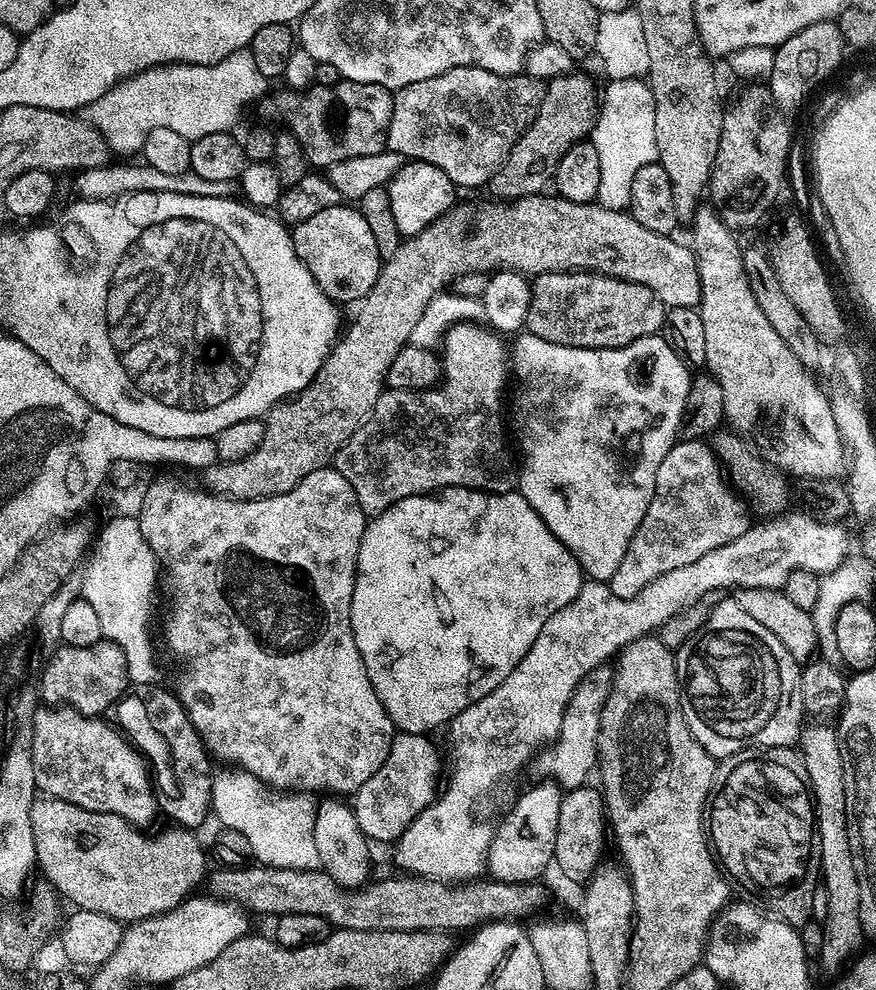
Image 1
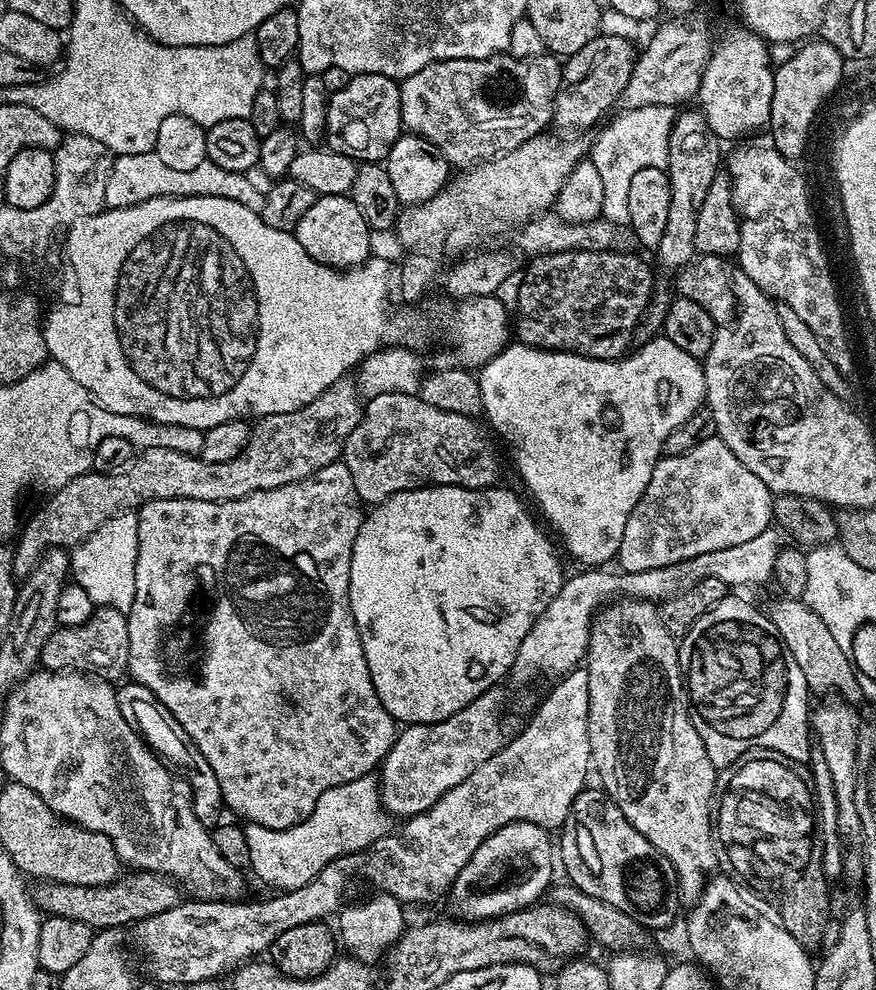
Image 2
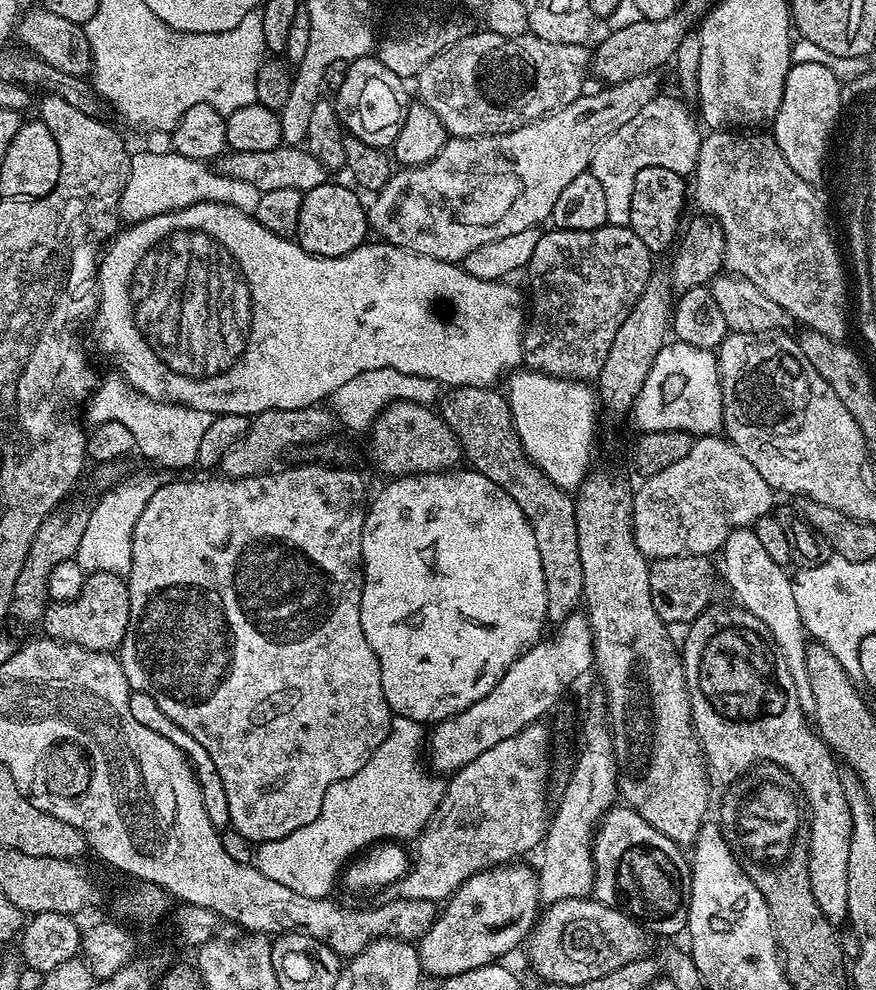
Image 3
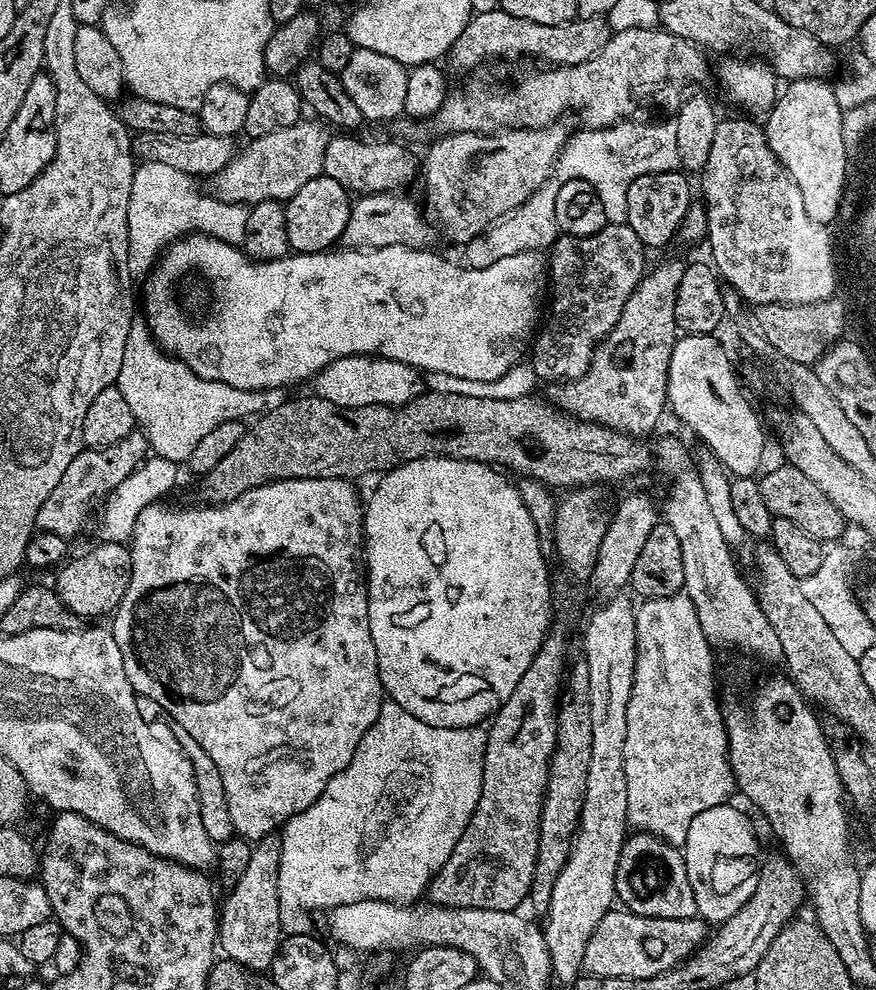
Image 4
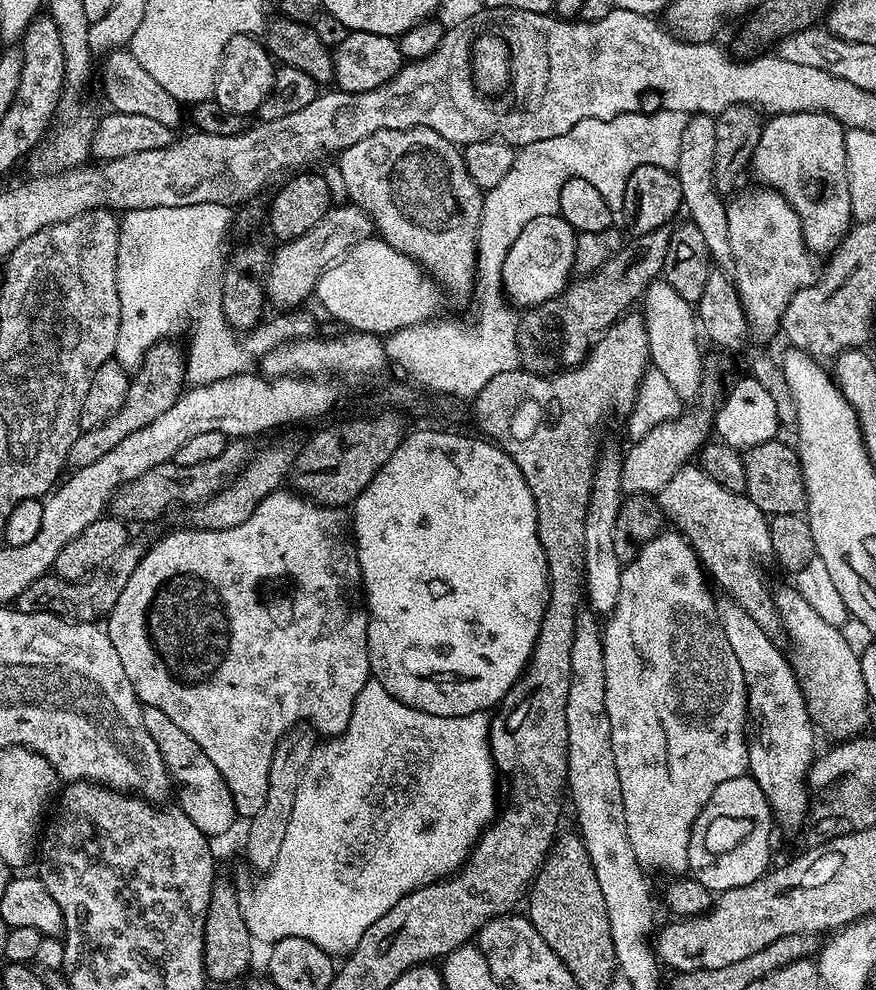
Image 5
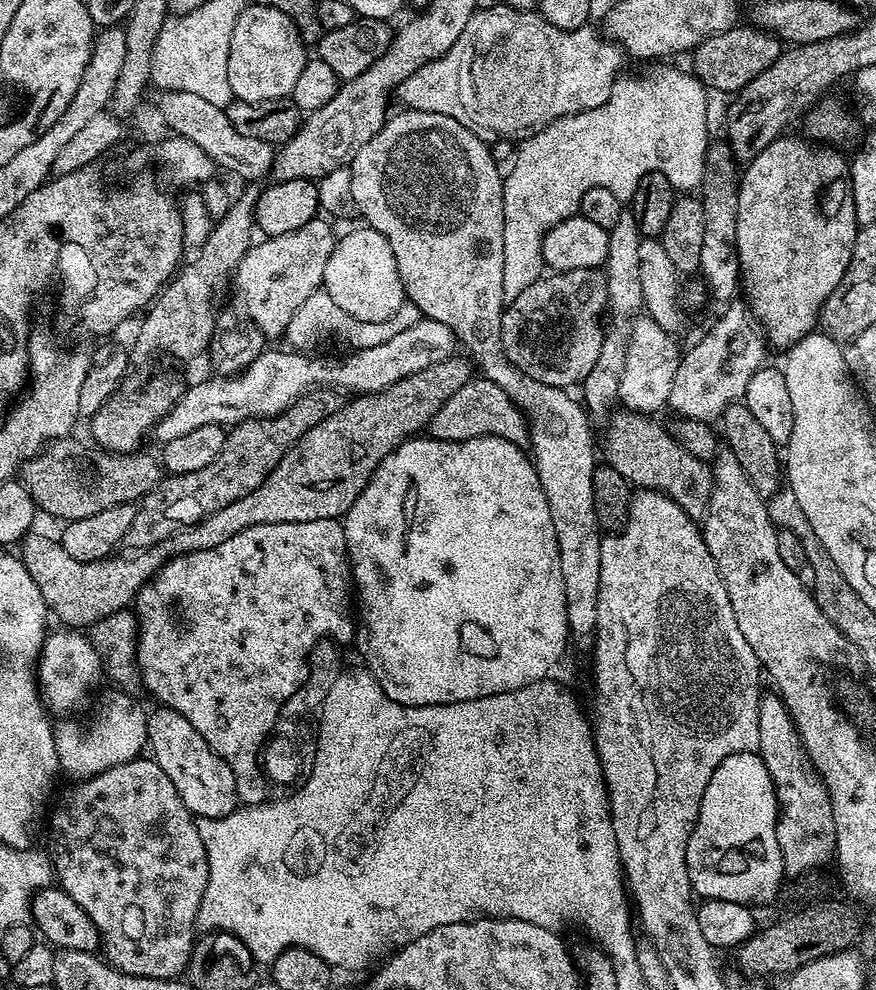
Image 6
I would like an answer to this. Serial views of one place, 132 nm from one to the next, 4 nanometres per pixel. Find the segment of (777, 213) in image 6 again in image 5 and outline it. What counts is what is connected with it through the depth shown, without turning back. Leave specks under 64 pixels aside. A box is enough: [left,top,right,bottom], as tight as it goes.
[752,112,853,254]

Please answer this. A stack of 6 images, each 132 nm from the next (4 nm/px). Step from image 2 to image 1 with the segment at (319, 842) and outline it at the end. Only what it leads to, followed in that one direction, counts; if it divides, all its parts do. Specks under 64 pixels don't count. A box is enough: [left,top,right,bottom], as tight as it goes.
[211,770,318,870]

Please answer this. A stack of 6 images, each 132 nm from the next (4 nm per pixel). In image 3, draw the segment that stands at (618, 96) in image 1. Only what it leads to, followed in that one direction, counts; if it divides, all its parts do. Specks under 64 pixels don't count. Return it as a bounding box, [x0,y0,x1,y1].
[590,94,702,227]

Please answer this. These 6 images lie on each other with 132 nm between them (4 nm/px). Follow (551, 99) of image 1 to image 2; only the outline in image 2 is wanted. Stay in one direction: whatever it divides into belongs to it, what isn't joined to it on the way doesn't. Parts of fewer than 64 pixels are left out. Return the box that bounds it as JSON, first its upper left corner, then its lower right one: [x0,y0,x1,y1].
[552,34,638,128]

